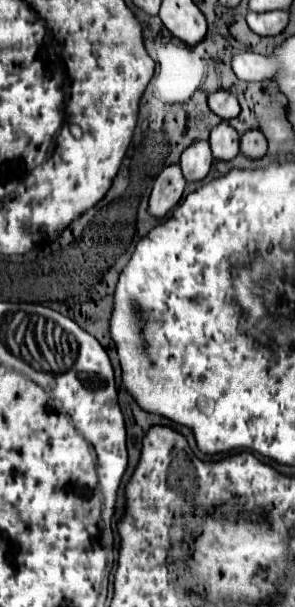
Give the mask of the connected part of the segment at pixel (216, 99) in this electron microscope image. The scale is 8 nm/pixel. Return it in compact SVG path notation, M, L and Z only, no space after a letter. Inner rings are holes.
M217 88L215 92L209 94L209 108L217 116L221 116L225 120L239 116L239 102L237 102L237 98L225 88Z

